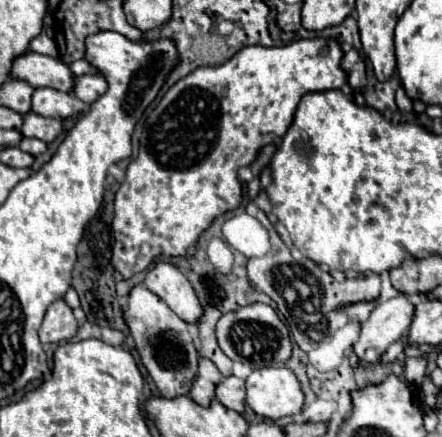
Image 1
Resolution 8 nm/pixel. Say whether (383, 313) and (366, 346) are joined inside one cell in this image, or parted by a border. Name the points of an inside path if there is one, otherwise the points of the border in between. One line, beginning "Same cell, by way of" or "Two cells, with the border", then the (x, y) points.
Same cell, by way of (372, 330)

